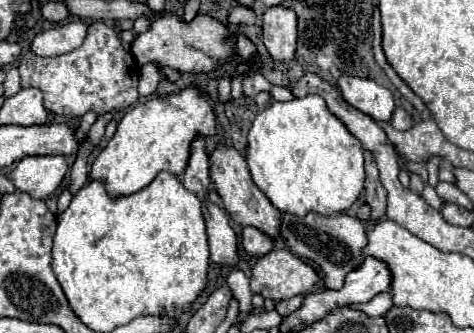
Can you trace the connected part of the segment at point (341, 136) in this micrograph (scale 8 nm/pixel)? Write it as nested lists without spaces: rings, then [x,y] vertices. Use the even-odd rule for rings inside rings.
[[[321,96],[295,98],[291,102],[271,102],[255,120],[247,138],[247,164],[253,182],[279,212],[305,216],[309,212],[333,216],[345,212],[361,194],[365,182],[363,146],[347,126],[325,106]]]

